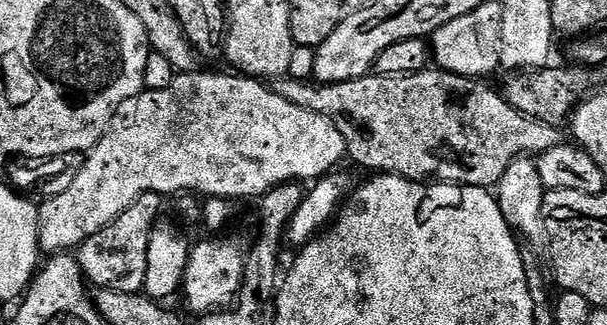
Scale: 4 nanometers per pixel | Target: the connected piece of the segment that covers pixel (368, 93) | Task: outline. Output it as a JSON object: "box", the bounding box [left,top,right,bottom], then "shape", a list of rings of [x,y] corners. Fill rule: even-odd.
{"box":[273,67,561,187],"shape":[[[424,67],[420,73],[379,73],[332,85],[321,85],[311,79],[291,80],[276,80],[273,85],[275,93],[297,107],[328,117],[347,140],[350,160],[355,160],[363,169],[375,169],[371,171],[379,173],[495,187],[505,171],[509,171],[509,163],[519,157],[544,153],[561,143],[560,126],[526,117],[505,100],[498,88],[490,89],[486,80],[462,77],[438,67]]]}

